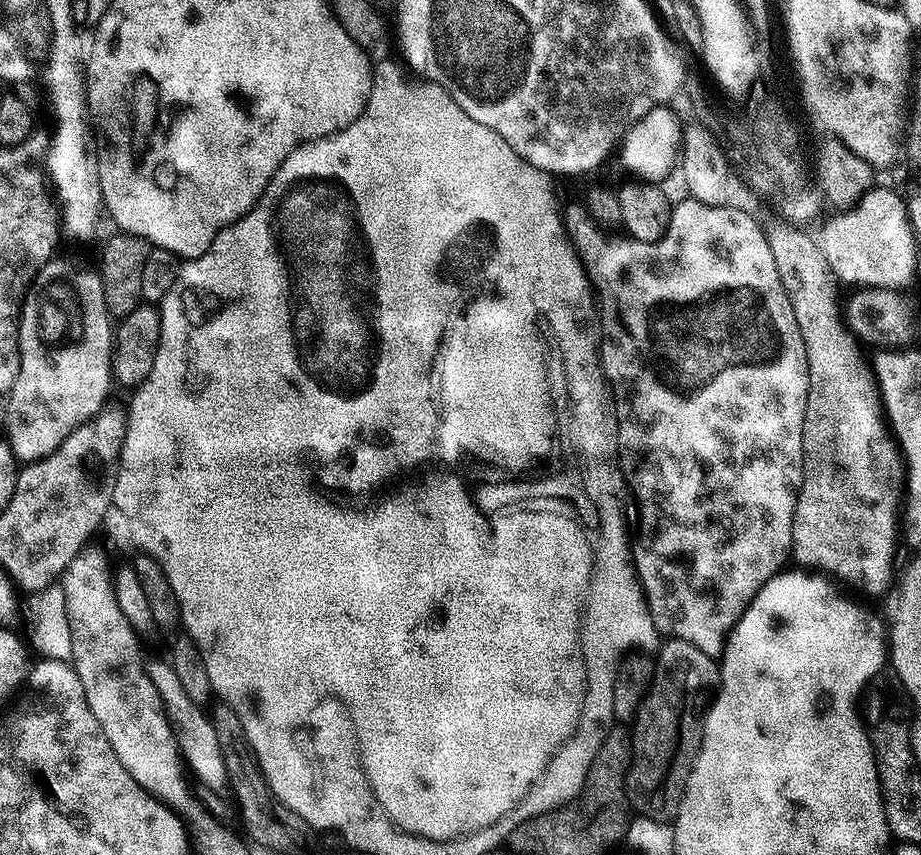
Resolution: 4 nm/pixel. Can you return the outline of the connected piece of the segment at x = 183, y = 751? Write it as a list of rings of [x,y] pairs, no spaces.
[[[167,659],[147,661],[148,677],[150,682],[154,682],[154,690],[164,703],[164,713],[168,716],[168,722],[172,725],[172,733],[176,736],[176,745],[179,753],[186,761],[187,767],[192,767],[197,778],[205,784],[208,790],[220,790],[228,783],[226,774],[226,762],[222,762],[222,746],[218,746],[218,734],[214,734],[211,715],[201,705],[186,694],[185,687],[182,686],[178,674],[174,674],[171,663]]]

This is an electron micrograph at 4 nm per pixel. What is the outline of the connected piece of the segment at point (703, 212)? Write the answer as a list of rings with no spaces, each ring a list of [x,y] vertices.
[[[691,198],[676,200],[672,209],[670,226],[662,238],[654,242],[638,242],[627,234],[611,236],[611,231],[605,230],[600,221],[588,212],[584,206],[578,208],[563,209],[564,233],[568,236],[576,257],[580,259],[580,265],[584,267],[584,273],[588,275],[588,282],[594,289],[595,299],[598,301],[598,323],[600,326],[600,369],[604,371],[604,379],[608,381],[608,387],[612,390],[612,400],[616,404],[616,425],[618,426],[618,450],[620,455],[618,463],[620,473],[624,475],[624,483],[627,491],[632,492],[636,499],[636,516],[640,521],[634,524],[634,539],[632,546],[632,564],[636,568],[636,578],[640,581],[640,588],[644,591],[644,601],[648,604],[648,612],[652,615],[652,621],[657,632],[664,638],[675,638],[682,642],[690,642],[690,646],[698,646],[702,654],[716,658],[724,651],[724,643],[728,641],[728,634],[732,627],[742,618],[742,614],[750,606],[750,602],[774,578],[776,573],[785,567],[790,560],[792,551],[792,527],[796,514],[796,499],[800,494],[800,487],[804,481],[804,423],[806,422],[806,410],[808,406],[808,363],[806,362],[806,342],[802,338],[802,330],[798,330],[798,318],[794,316],[794,306],[782,286],[782,278],[778,278],[778,266],[774,266],[774,254],[770,254],[770,242],[767,231],[760,228],[759,219],[756,216],[746,214],[742,210],[730,210],[726,206],[706,206],[706,202],[698,202]]]

